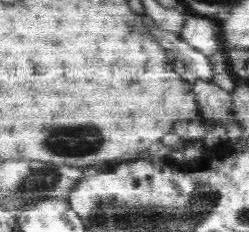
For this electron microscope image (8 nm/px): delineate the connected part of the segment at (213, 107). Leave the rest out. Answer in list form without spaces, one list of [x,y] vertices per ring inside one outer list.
[[[196,79],[192,85],[192,94],[199,108],[201,119],[206,123],[228,117],[232,106],[231,94],[212,80]]]

